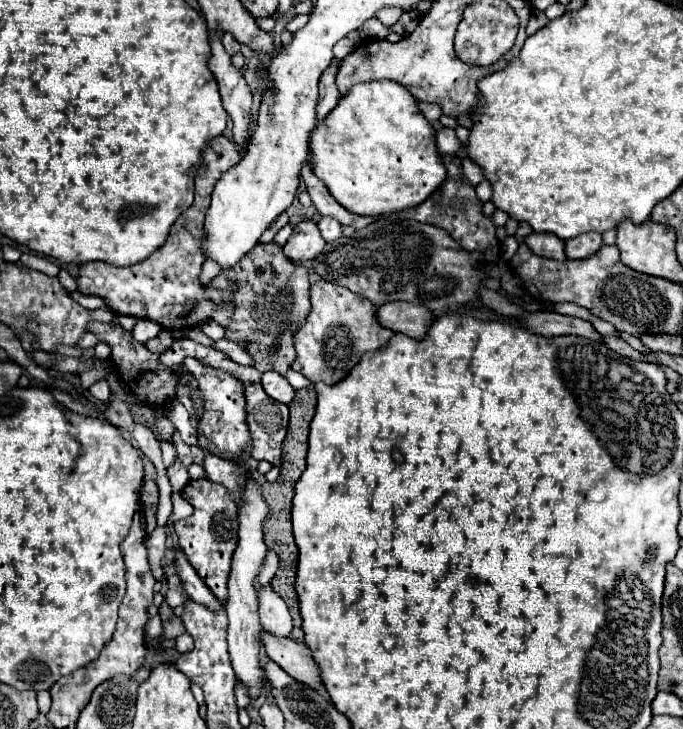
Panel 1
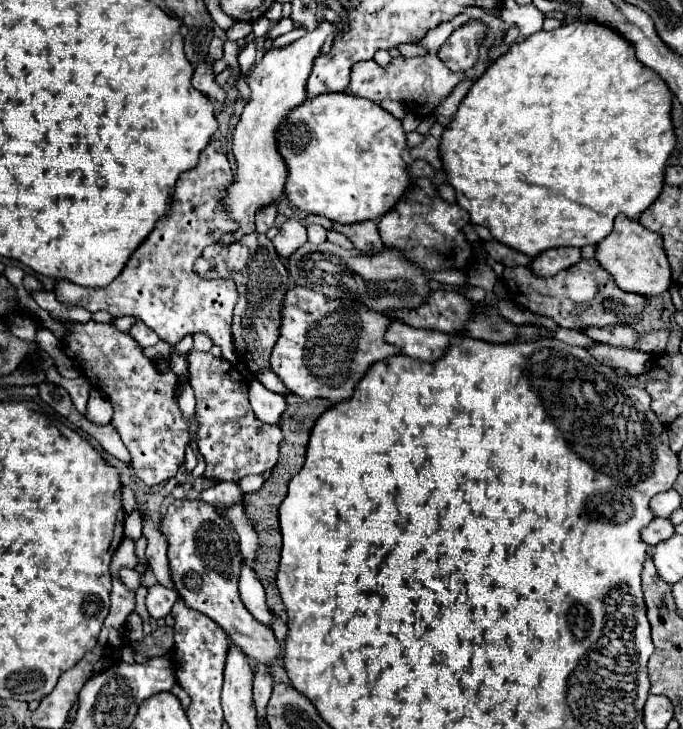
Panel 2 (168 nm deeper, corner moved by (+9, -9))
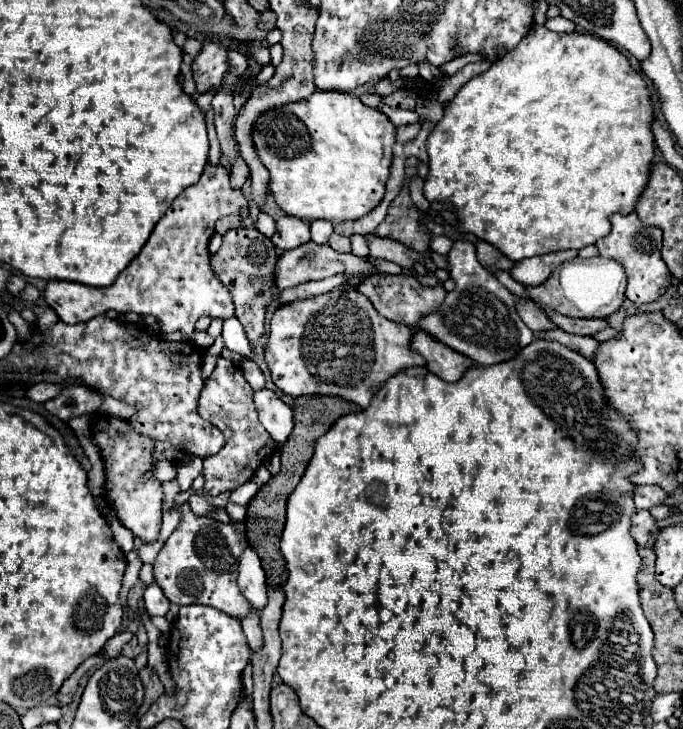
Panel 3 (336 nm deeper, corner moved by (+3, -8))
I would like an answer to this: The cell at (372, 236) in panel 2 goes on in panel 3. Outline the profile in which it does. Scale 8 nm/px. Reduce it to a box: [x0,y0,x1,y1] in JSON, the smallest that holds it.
[368,234,418,268]

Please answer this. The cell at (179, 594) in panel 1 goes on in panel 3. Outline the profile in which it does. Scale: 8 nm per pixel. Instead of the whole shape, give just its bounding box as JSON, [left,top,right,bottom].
[144,584,168,616]

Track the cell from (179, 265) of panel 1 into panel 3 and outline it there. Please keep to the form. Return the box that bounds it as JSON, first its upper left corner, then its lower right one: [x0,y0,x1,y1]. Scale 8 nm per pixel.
[42,166,248,340]

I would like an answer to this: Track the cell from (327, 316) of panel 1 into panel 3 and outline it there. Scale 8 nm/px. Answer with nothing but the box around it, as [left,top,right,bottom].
[264,286,426,408]

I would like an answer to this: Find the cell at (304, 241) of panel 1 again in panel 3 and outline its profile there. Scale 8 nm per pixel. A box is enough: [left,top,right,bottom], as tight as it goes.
[270,216,310,250]

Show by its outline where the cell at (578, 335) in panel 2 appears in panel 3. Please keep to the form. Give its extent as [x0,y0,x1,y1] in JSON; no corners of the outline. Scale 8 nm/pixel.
[516,298,556,332]

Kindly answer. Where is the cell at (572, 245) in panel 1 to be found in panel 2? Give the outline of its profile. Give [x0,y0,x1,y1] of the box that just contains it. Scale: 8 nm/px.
[530,247,582,277]

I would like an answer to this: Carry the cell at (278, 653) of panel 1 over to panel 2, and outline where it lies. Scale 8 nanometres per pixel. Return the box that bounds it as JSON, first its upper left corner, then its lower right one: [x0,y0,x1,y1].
[162,499,282,667]

